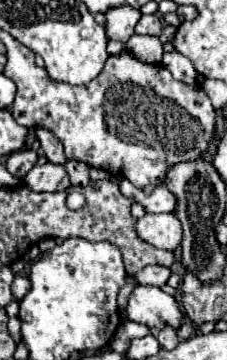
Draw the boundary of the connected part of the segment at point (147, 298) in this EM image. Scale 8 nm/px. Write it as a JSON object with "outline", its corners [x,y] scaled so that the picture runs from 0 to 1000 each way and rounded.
{"outline":[[[670,792],[590,797],[546,858],[546,881],[564,892],[652,903],[661,914],[714,914],[722,903],[758,903],[775,914],[802,897],[802,864],[775,831]]]}

